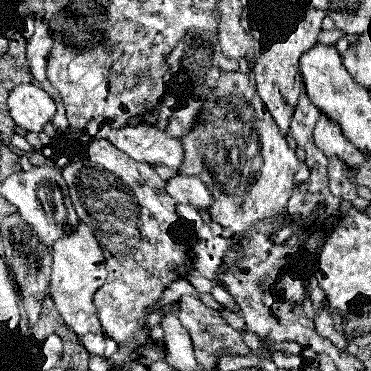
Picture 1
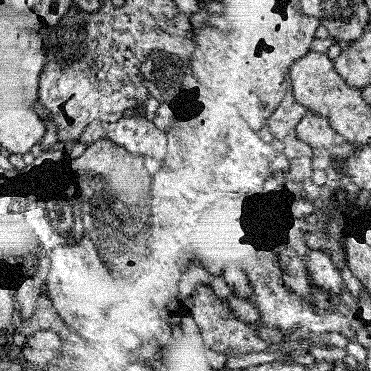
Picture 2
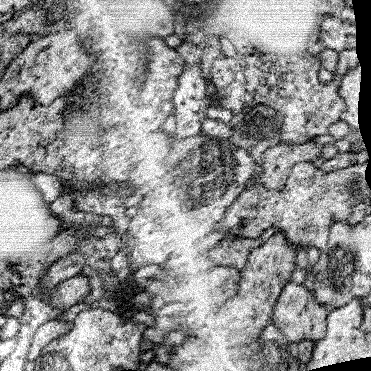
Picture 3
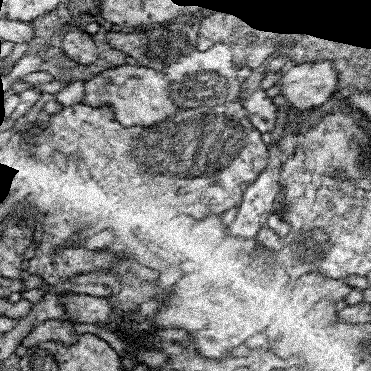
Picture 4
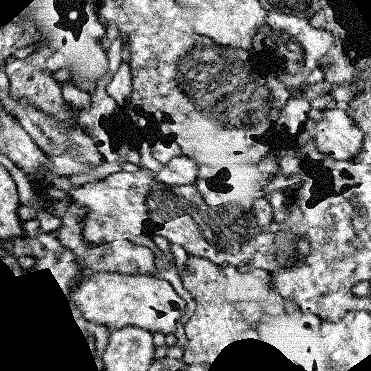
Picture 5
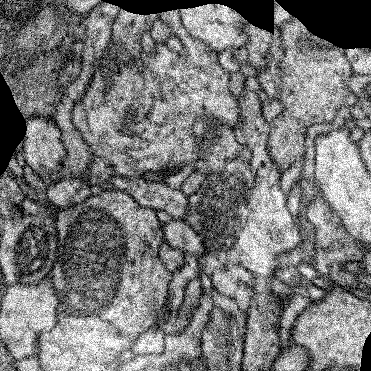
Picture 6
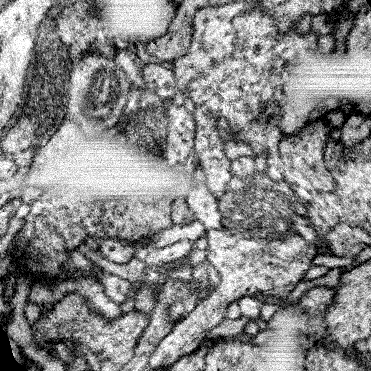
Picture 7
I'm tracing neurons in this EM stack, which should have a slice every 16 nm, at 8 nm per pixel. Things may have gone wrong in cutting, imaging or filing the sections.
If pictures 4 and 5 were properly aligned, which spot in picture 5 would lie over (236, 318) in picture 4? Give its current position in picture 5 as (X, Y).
(134, 221)

